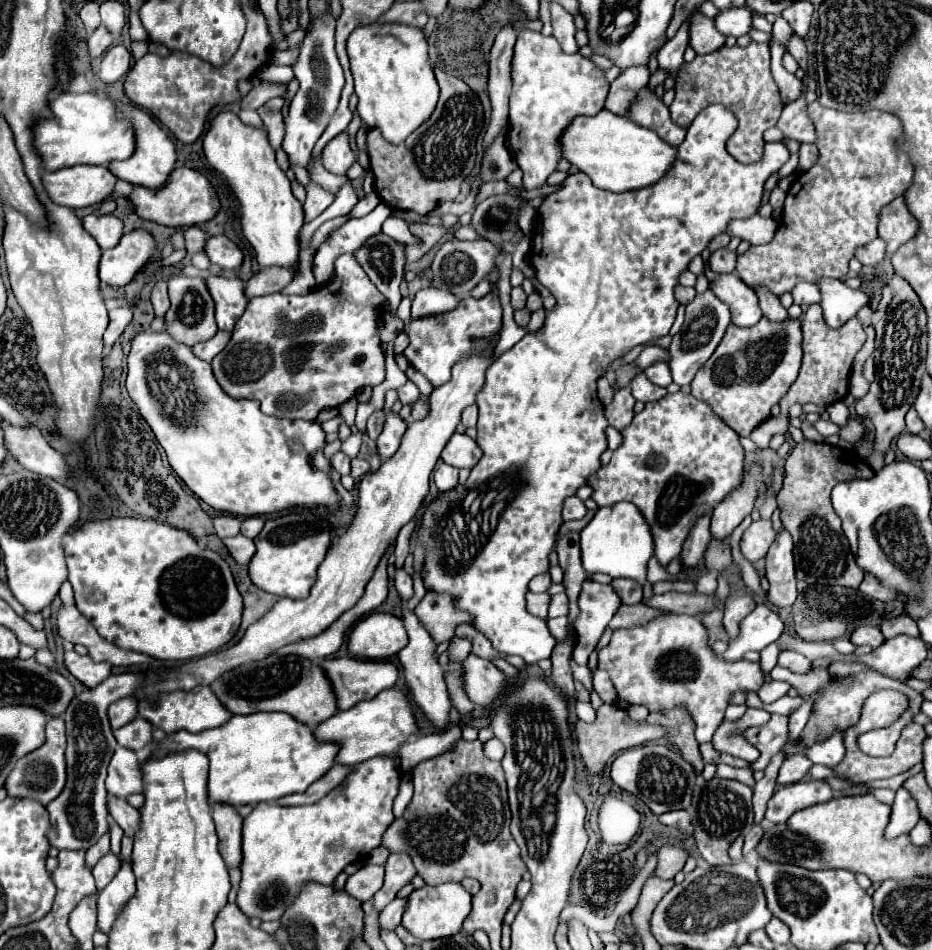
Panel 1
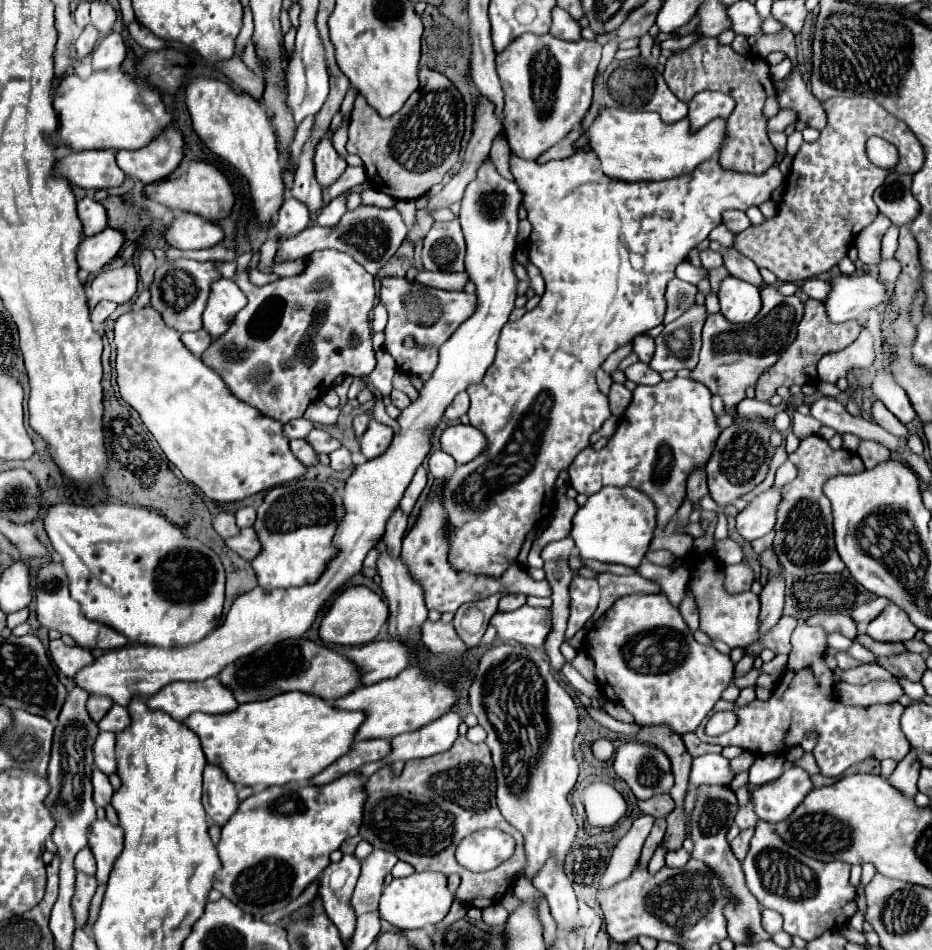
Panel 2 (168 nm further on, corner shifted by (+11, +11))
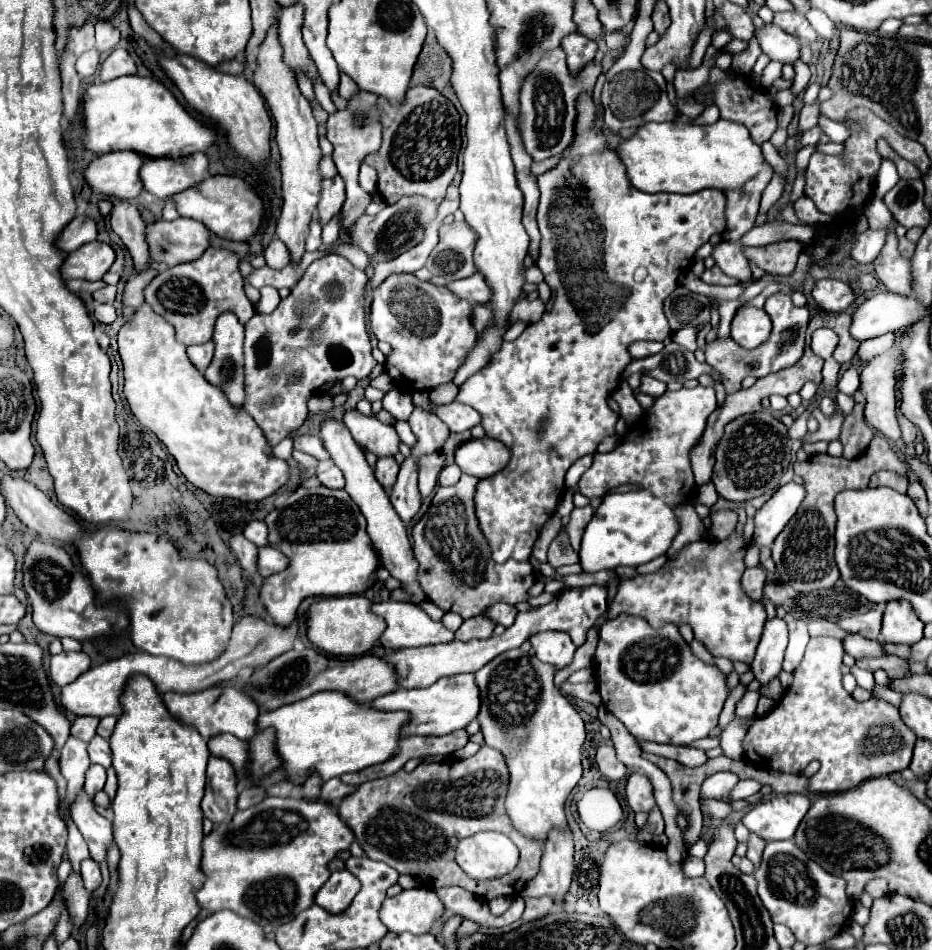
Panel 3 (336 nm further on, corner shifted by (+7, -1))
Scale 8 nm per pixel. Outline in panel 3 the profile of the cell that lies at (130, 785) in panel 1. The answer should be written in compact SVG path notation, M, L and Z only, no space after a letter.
M94 736L90 742L88 742L88 754L90 754L90 760L94 764L100 764L104 768L110 768L112 766L112 752L110 752L110 744L108 740L104 740L102 736Z

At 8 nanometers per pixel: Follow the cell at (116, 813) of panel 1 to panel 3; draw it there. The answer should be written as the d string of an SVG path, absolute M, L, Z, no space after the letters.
M92 764L86 772L86 780L84 780L84 788L90 796L94 796L98 790L104 788L106 782L106 770L100 764Z

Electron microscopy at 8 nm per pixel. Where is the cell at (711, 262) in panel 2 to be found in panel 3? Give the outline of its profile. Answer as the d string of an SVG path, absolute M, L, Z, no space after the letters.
M718 266L710 268L710 270L704 270L702 276L700 276L706 284L720 284L720 286L728 286L728 284L738 284L738 280L726 276Z

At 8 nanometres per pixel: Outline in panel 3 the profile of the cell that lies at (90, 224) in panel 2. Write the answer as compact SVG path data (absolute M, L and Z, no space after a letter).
M76 216L70 224L64 226L56 240L56 248L60 248L64 254L96 240L96 222L88 216Z

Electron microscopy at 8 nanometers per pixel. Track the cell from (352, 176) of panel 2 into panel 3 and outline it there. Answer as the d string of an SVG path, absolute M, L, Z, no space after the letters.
M340 72L339 95L346 100L350 100L358 91L359 88L355 82L346 74Z

